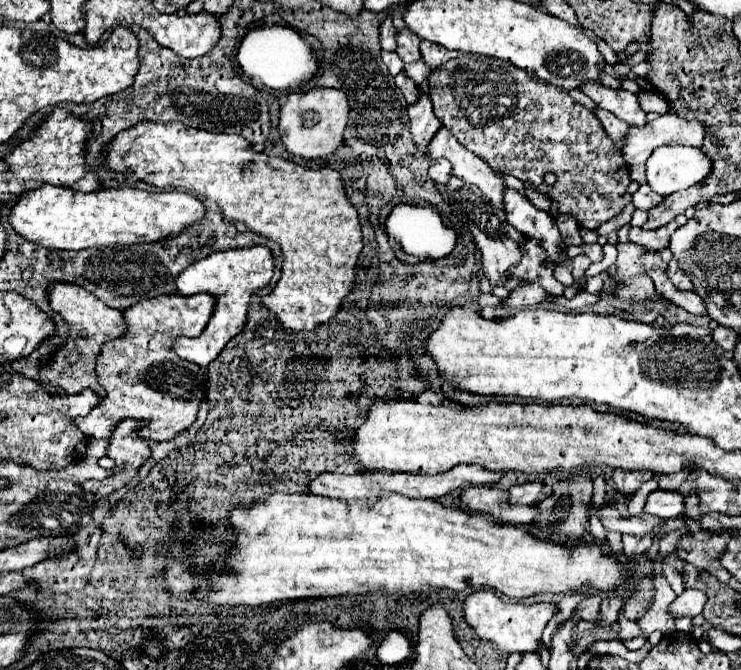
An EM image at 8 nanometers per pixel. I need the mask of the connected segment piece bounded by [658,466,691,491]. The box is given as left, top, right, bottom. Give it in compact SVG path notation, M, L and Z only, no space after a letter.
M685 466L680 472L662 475L658 482L659 489L665 491L677 489L680 485L682 485L686 481L690 472L691 472L690 467Z

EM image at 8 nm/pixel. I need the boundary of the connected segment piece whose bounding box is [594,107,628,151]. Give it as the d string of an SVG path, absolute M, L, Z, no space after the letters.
M600 107L594 109L594 113L600 117L600 123L604 125L608 137L614 141L614 145L618 147L618 151L622 151L622 147L624 147L624 137L626 137L626 135L622 135L622 133L628 131L626 121L620 121L616 115L612 115L610 111L600 109Z

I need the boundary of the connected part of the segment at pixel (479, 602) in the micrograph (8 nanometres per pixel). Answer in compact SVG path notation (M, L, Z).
M474 591L464 603L464 617L480 639L492 641L498 649L508 653L538 653L542 631L548 621L558 613L554 603L506 603L494 591Z

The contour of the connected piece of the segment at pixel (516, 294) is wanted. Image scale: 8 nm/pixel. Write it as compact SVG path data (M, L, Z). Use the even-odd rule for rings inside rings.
M530 283L524 287L516 287L512 291L512 295L508 299L504 299L504 307L506 309L526 309L526 307L534 307L550 297L554 297L554 295L546 293L546 289L542 289L538 283Z

